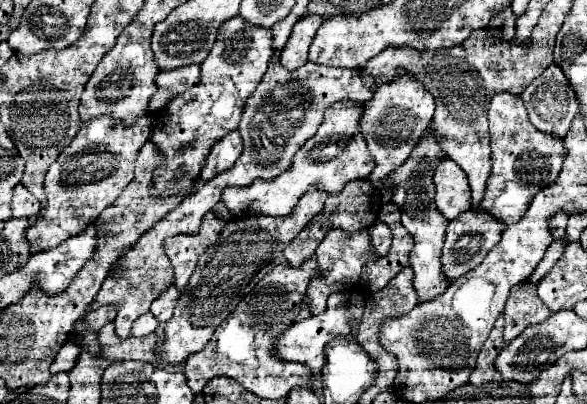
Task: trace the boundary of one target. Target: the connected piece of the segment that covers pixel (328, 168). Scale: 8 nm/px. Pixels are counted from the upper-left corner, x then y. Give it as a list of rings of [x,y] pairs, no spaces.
[[[339,104],[327,110],[323,124],[317,134],[309,138],[299,152],[293,156],[291,168],[275,176],[273,180],[257,178],[249,186],[227,186],[221,192],[221,202],[229,208],[233,218],[253,218],[253,216],[287,216],[291,214],[297,200],[309,190],[317,188],[323,192],[339,192],[351,180],[367,178],[373,170],[371,156],[363,142],[363,134],[359,130],[359,114],[361,104]]]

